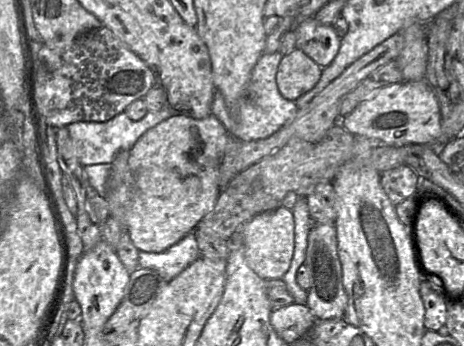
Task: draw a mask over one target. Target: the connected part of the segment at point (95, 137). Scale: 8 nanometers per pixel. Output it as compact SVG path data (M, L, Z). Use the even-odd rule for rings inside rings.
M164 107L158 111L147 111L142 119L134 121L131 120L124 111L108 121L79 121L67 125L66 128L74 146L75 155L82 166L112 163L119 151L129 151L146 131L172 115L174 115L174 113L167 107Z

